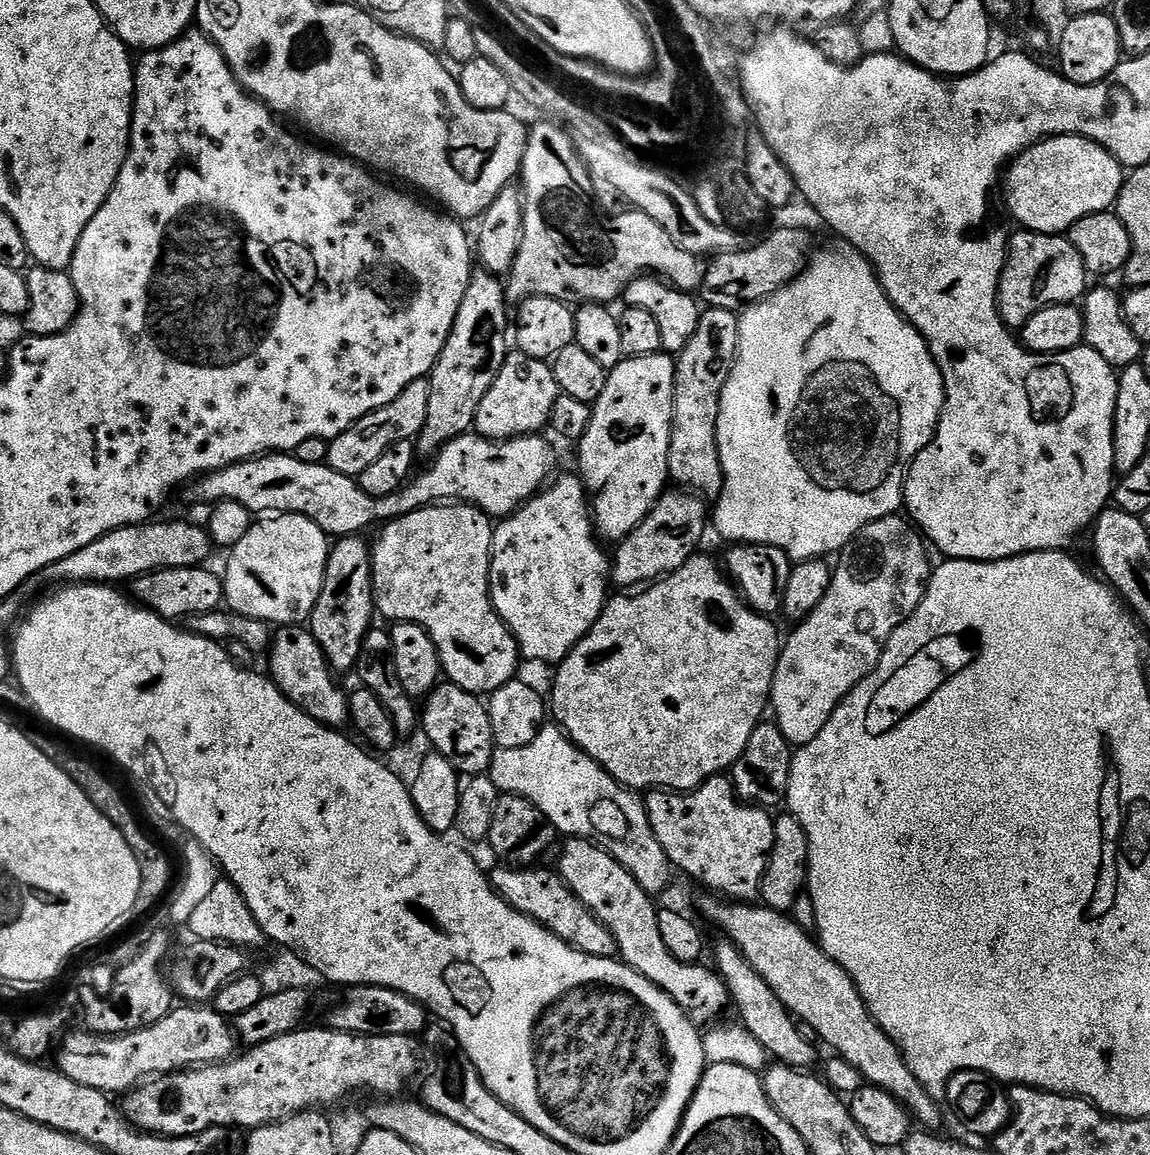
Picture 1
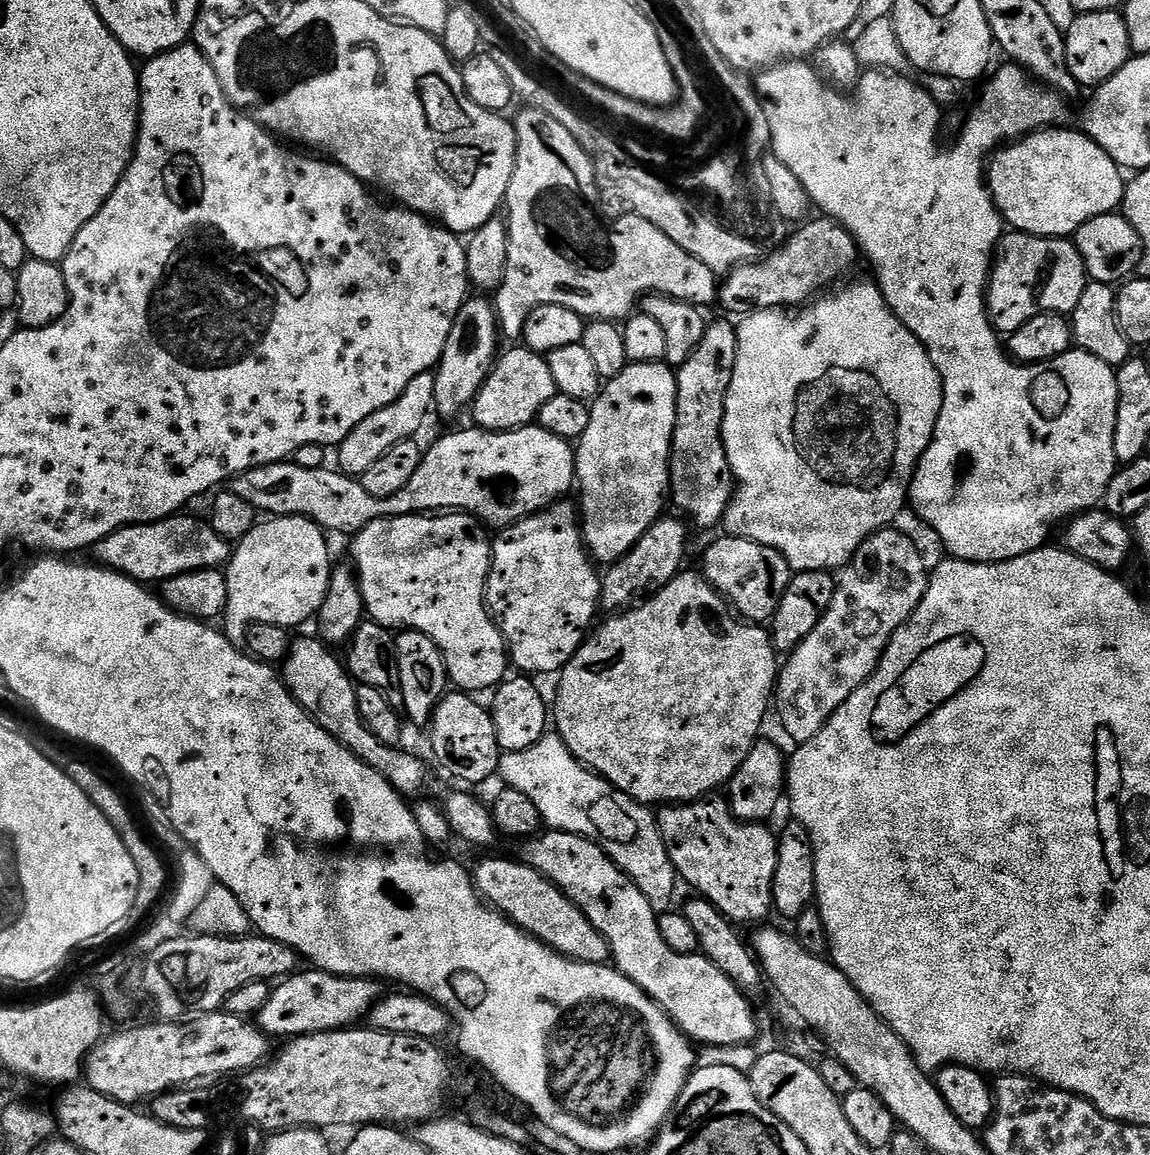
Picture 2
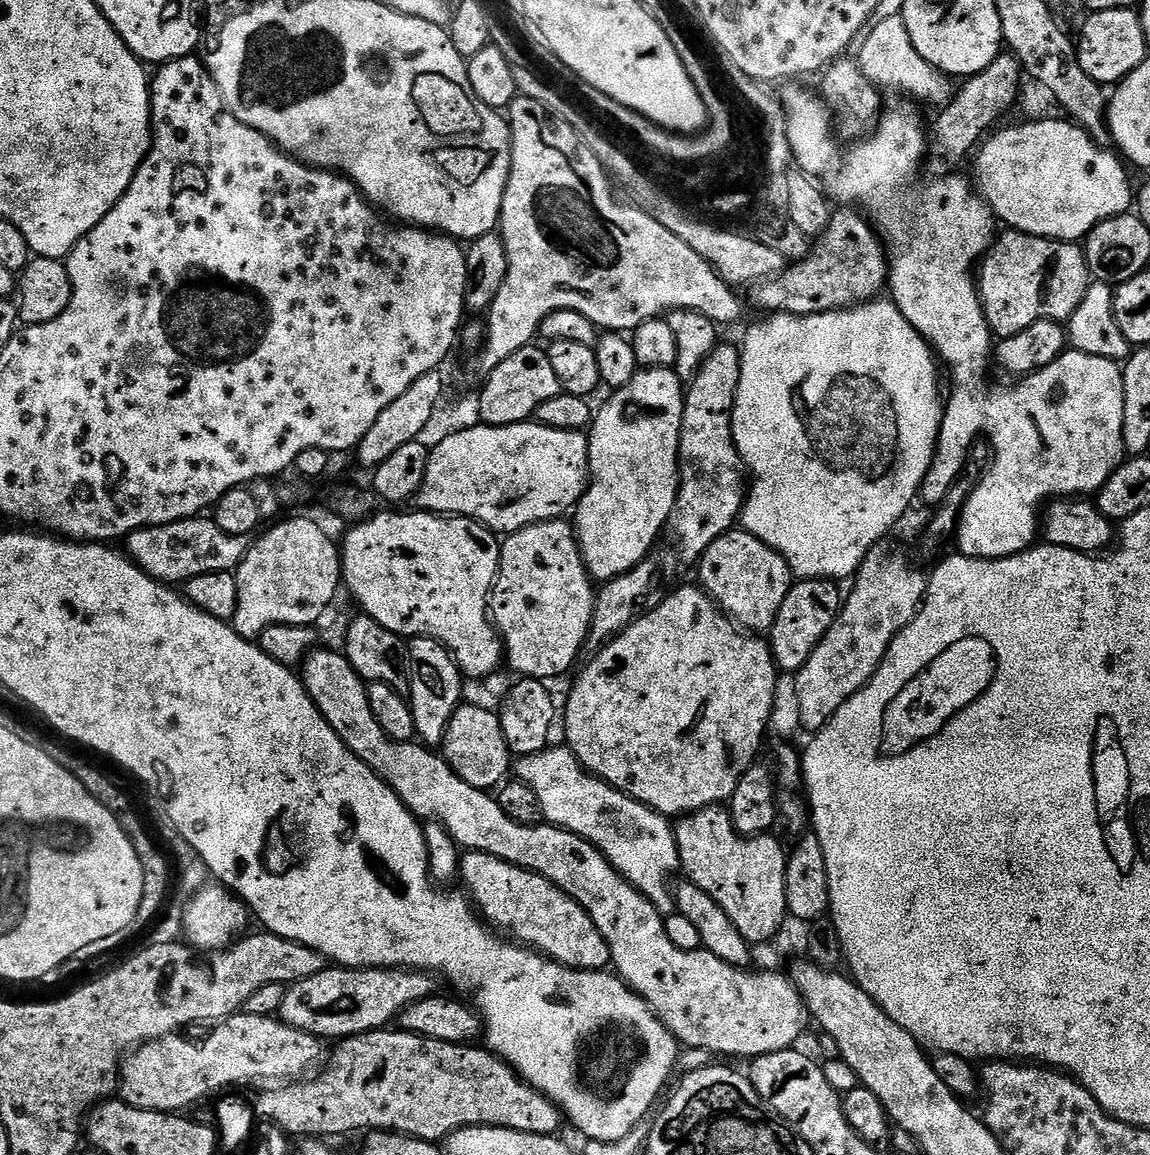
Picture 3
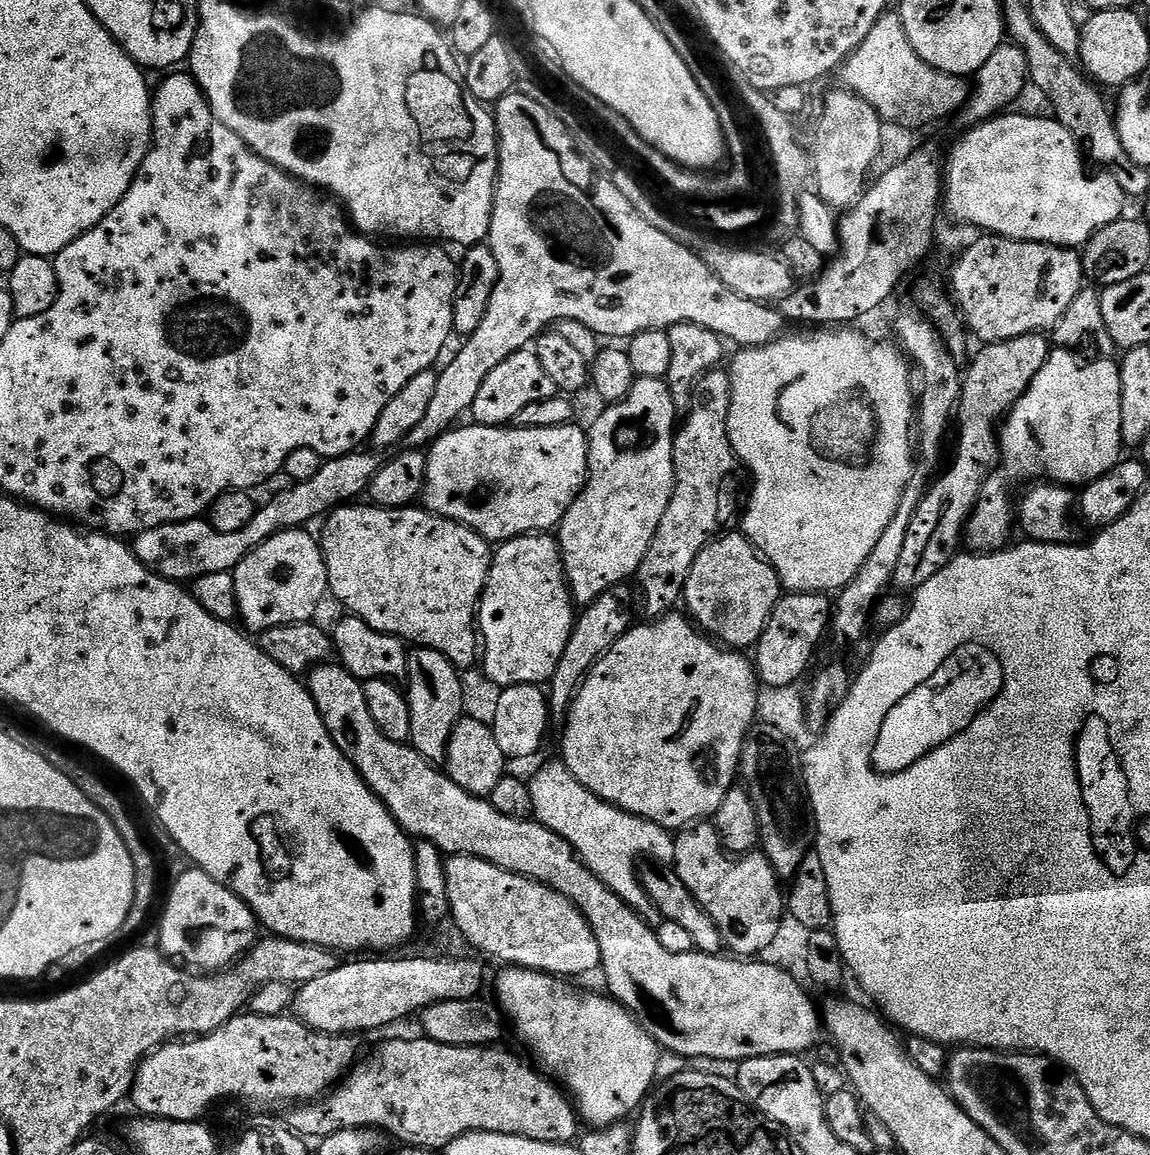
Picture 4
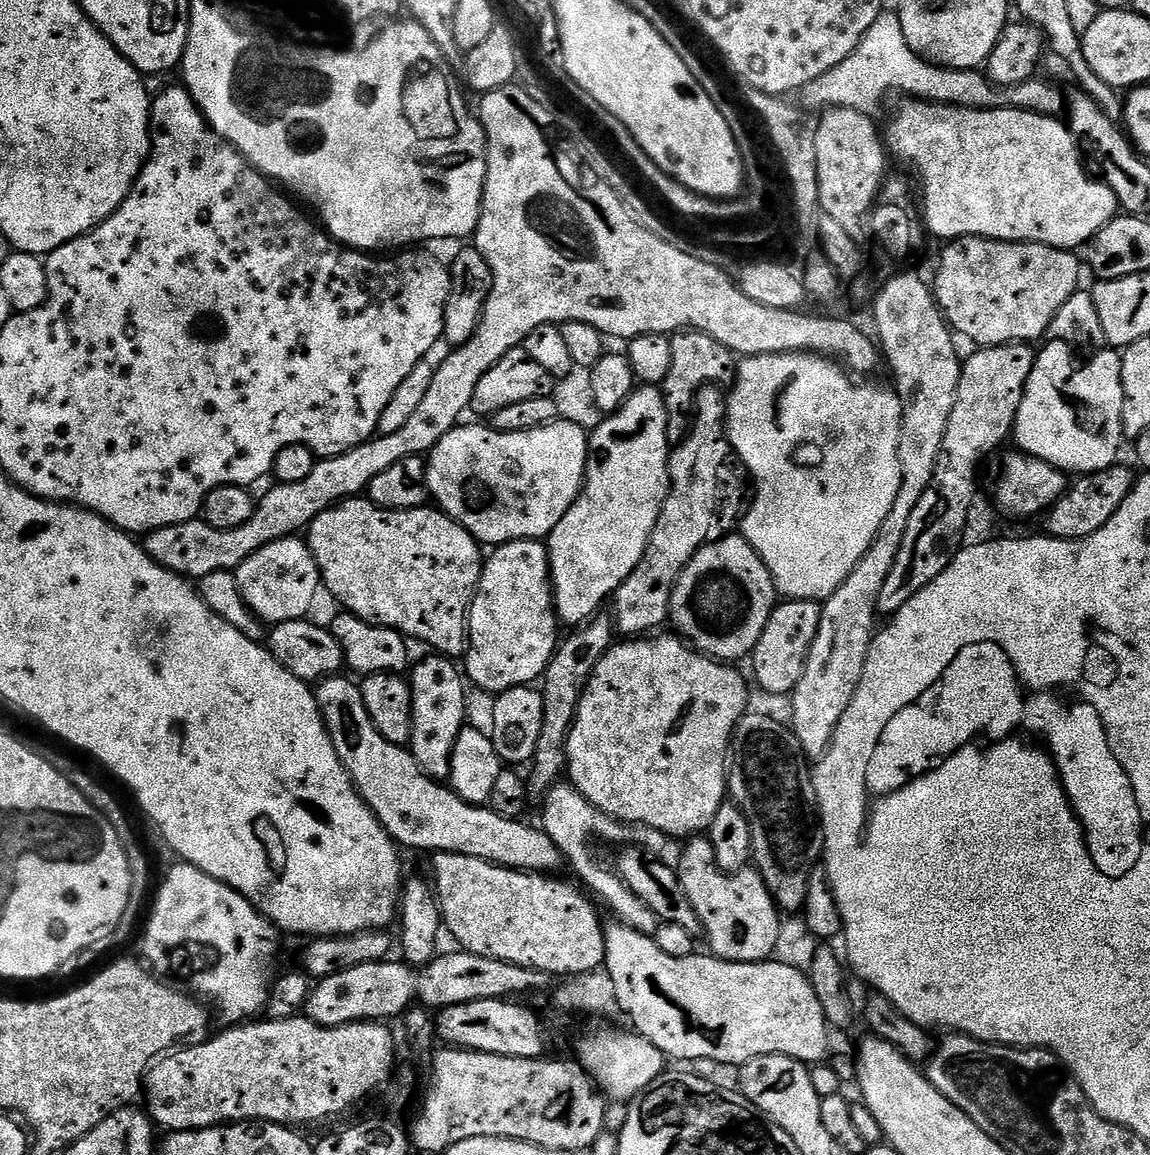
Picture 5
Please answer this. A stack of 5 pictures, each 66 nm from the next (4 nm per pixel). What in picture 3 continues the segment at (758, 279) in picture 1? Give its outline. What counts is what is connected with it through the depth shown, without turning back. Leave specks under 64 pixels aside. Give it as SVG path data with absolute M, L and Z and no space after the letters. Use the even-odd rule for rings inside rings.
M836 210L803 257L789 263L780 275L751 289L752 304L764 314L785 316L840 312L877 299L887 283L888 257L875 227L859 211Z

